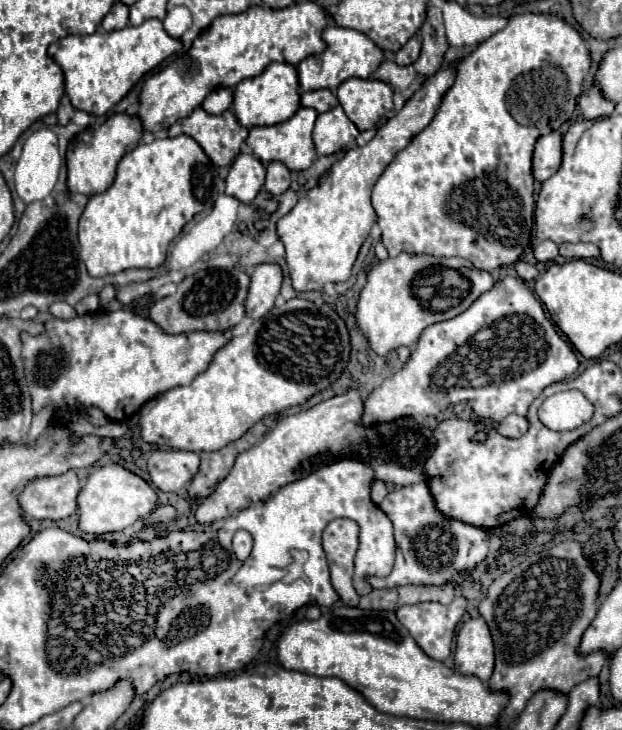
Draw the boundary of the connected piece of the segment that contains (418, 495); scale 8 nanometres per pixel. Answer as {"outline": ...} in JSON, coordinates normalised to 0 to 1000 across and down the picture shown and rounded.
{"outline":[[[685,662],[640,667],[637,673],[627,673],[621,684],[611,689],[611,697],[624,705],[624,711],[633,719],[633,736],[637,736],[637,768],[633,779],[617,793],[595,789],[592,799],[601,807],[624,807],[640,801],[717,801],[717,799],[736,799],[743,804],[743,815],[749,821],[765,821],[772,815],[768,799],[749,799],[746,785],[762,774],[765,768],[778,768],[778,763],[768,763],[772,755],[762,752],[762,744],[778,744],[785,749],[785,733],[772,722],[743,716],[736,711],[717,708],[701,697],[698,681]]]}

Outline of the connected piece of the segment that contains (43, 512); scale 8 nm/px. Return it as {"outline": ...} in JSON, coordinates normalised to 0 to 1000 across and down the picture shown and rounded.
{"outline":[[[113,642],[93,653],[61,653],[48,659],[29,678],[39,711],[103,711],[122,703],[129,659]]]}

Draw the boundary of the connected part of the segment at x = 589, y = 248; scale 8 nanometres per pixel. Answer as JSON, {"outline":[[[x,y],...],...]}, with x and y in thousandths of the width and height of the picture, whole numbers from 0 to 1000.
{"outline":[[[904,333],[900,349],[907,355],[952,355],[952,352],[961,352],[965,344],[952,333]]]}

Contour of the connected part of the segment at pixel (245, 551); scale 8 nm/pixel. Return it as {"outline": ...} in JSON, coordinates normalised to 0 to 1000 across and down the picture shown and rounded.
{"outline":[[[383,727],[379,733],[376,733],[376,758],[379,758],[379,763],[386,766],[386,768],[392,768],[399,760],[402,760],[402,755],[405,755],[405,733],[399,730],[399,727]]]}

